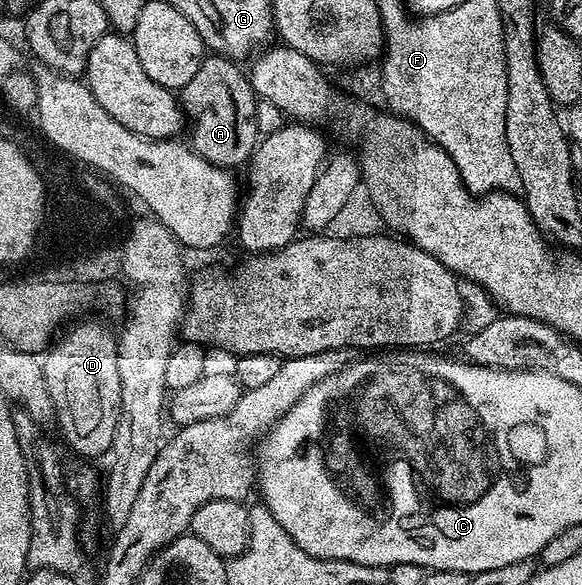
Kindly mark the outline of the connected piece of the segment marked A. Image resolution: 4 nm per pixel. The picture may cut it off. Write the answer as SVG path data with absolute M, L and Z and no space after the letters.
M221 55L203 56L200 63L200 71L192 75L191 81L180 90L180 104L182 112L188 118L188 129L191 129L188 144L195 153L208 159L214 165L223 167L245 166L254 154L254 147L260 140L258 132L256 113L259 98L250 85L250 78L244 72L237 60Z

